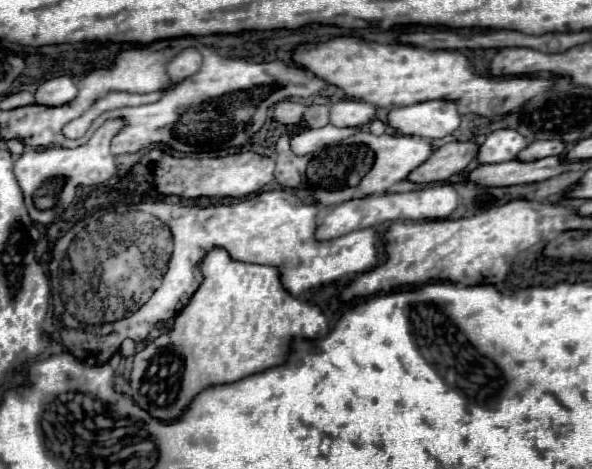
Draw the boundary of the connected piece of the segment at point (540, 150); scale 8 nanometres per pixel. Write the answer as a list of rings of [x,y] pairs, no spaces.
[[[536,140],[528,144],[522,152],[518,152],[516,160],[520,162],[534,162],[546,156],[558,156],[564,150],[564,144],[560,140]]]

